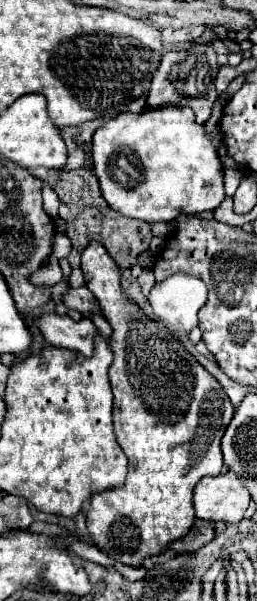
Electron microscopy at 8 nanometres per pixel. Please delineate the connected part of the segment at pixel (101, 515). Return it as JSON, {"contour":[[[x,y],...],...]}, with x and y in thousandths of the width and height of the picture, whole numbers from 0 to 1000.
{"contour":[[[354,404],[315,421],[315,448],[331,454],[331,474],[370,491],[401,527],[424,534],[440,554],[424,564],[440,584],[440,604],[424,611],[424,637],[440,651],[440,707],[463,740],[502,760],[494,804],[440,810],[354,827],[339,850],[339,880],[354,900],[440,923],[486,940],[549,943],[556,930],[611,923],[650,903],[728,887],[728,877],[759,867],[751,814],[798,790],[852,790],[868,780],[860,727],[907,697],[907,674],[868,651],[860,637],[704,574],[704,567],[634,544],[634,537],[564,524],[479,484],[471,484],[471,448],[455,438],[385,411]]]}

